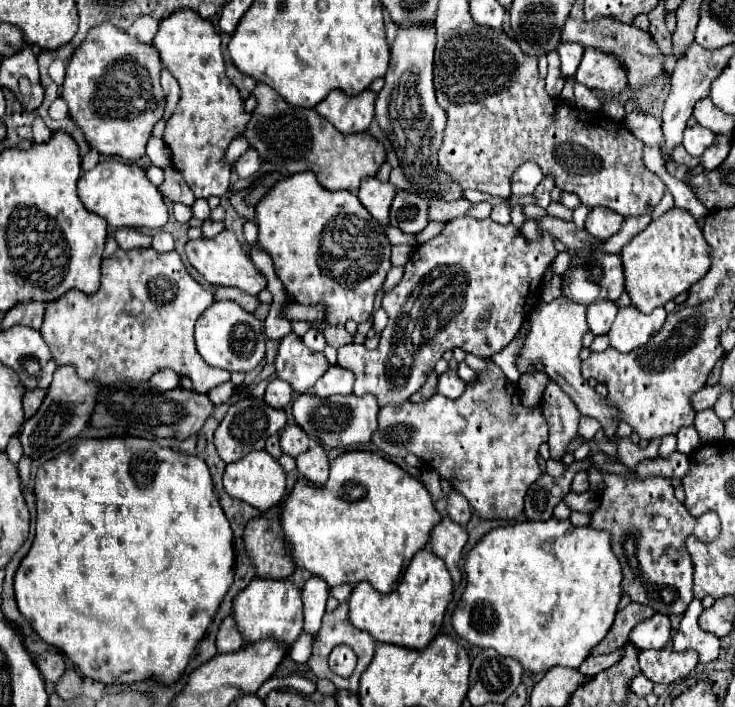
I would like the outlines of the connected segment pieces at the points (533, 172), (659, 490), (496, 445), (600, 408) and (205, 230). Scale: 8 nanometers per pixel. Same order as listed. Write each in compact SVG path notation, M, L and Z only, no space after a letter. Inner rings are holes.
M526 162L512 176L512 194L518 198L532 196L540 182L542 182L542 170L536 164Z
M614 472L604 474L604 490L600 494L600 506L590 514L590 528L604 530L612 536L612 550L622 566L622 590L630 596L632 602L646 604L660 614L684 614L692 602L692 560L684 546L684 538L692 534L696 520L688 514L686 506L680 504L674 496L670 480L664 476L656 478L638 478L638 476L620 476Z
M486 358L486 364L486 370L478 372L476 380L466 384L464 394L456 400L434 394L420 404L404 402L400 406L384 406L378 420L378 430L372 436L372 444L388 456L404 458L408 454L414 454L418 460L430 462L430 466L440 474L442 480L450 482L462 496L466 496L472 510L480 518L510 520L522 514L524 494L540 476L538 446L548 440L548 424L542 416L542 404L524 408L518 386L506 378L496 362Z
M560 296L560 298L552 300L550 304L538 304L532 310L530 318L534 320L532 322L532 334L526 338L524 348L522 348L522 356L520 356L520 364L518 364L520 372L530 372L530 366L534 366L534 370L546 372L576 402L576 406L580 408L580 412L584 416L596 418L604 426L606 436L614 434L614 430L616 430L616 426L614 426L614 410L608 408L606 398L600 398L588 386L586 378L580 374L582 338L588 332L586 306L578 304L578 302L572 302L568 296Z
M206 220L202 224L202 236L204 238L214 238L218 232L224 230L224 222L214 222L214 220Z

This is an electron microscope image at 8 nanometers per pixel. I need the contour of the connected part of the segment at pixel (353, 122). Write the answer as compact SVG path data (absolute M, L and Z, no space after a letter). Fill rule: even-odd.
M332 90L318 106L316 112L328 118L342 134L366 132L374 120L376 92L364 90L360 96L348 96L342 90Z

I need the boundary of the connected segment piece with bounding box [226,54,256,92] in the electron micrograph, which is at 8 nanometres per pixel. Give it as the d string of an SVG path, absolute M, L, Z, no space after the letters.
M226 54L226 76L228 76L240 90L244 90L244 92L252 92L254 86L256 86L256 82L254 82L250 76L242 74L242 72L234 66L234 62L228 58L228 54Z

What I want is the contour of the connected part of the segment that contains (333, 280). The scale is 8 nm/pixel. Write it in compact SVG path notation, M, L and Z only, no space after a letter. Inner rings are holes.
M298 172L282 182L274 184L262 202L256 206L258 226L258 248L266 252L272 262L276 276L282 280L286 294L302 306L324 306L326 322L330 326L344 326L348 320L356 324L366 322L374 310L374 298L382 288L388 270L392 268L390 252L392 246L384 234L384 228L372 214L358 202L356 194L348 190L330 192L320 186L316 174Z

